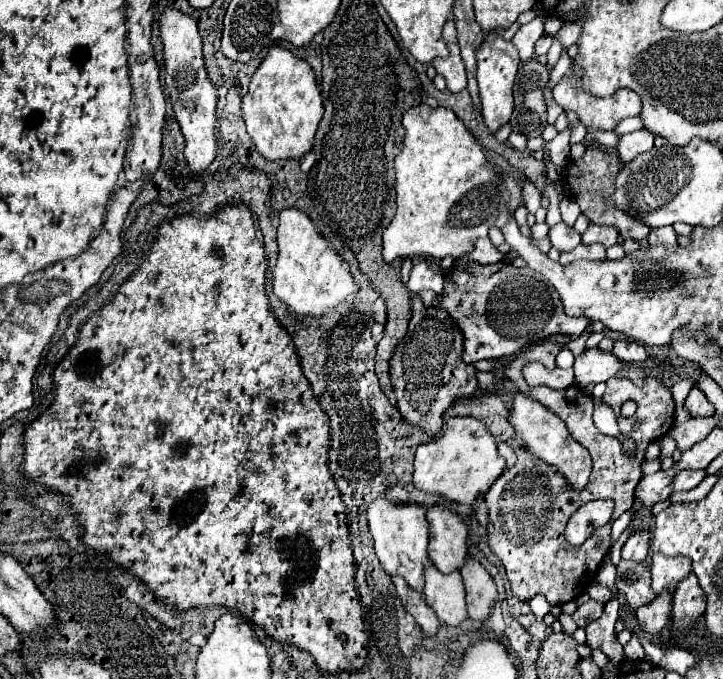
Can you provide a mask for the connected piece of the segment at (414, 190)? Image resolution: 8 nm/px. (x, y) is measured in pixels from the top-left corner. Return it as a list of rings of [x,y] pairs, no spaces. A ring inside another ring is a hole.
[[[419,104],[403,114],[403,148],[395,158],[395,192],[397,192],[397,214],[383,232],[383,260],[389,264],[395,258],[427,256],[443,260],[445,256],[461,258],[471,252],[477,238],[487,236],[487,230],[497,218],[497,206],[501,210],[515,210],[521,200],[519,180],[499,172],[493,162],[487,160],[473,134],[449,108],[431,108]]]

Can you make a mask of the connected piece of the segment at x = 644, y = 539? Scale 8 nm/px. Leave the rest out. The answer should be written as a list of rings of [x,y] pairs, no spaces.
[[[649,532],[631,534],[621,550],[623,560],[635,560],[635,562],[643,562],[647,554],[649,554]]]

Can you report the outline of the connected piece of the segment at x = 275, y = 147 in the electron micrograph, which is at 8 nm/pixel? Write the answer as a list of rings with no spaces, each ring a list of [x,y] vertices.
[[[279,46],[271,48],[249,82],[249,92],[243,98],[241,110],[247,134],[263,158],[271,162],[287,158],[301,160],[311,150],[313,136],[323,116],[321,94],[317,90],[313,70],[289,50]]]

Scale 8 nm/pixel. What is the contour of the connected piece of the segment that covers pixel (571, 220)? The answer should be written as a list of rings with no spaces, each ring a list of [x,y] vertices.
[[[563,198],[561,200],[561,216],[563,216],[565,224],[573,226],[579,214],[581,214],[581,210],[579,210],[579,206],[577,206],[577,202],[573,198]]]

